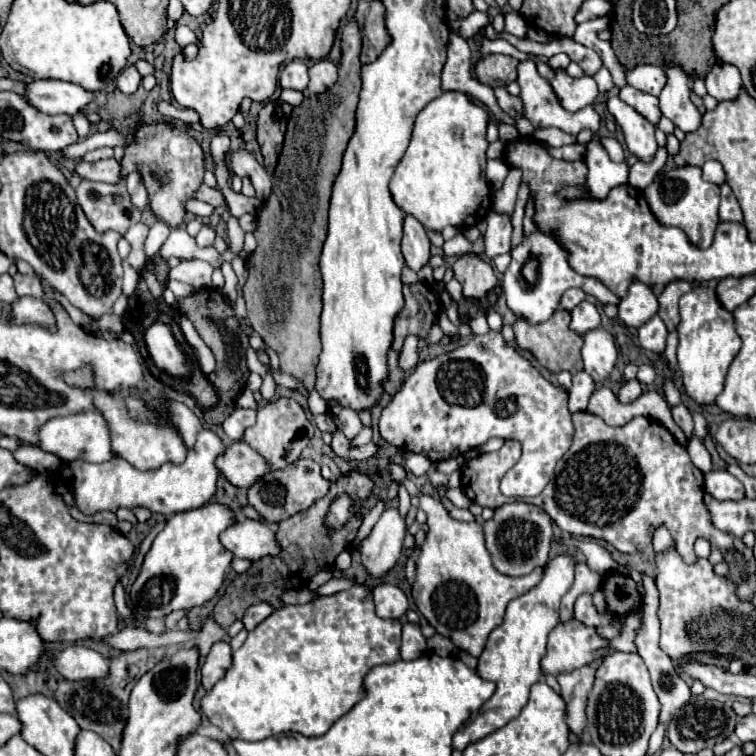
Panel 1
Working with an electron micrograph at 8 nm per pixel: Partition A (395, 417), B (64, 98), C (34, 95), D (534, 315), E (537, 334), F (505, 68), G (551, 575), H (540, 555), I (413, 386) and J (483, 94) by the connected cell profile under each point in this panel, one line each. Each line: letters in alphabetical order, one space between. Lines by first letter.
A I
B C
D
E
F
G
H
J

